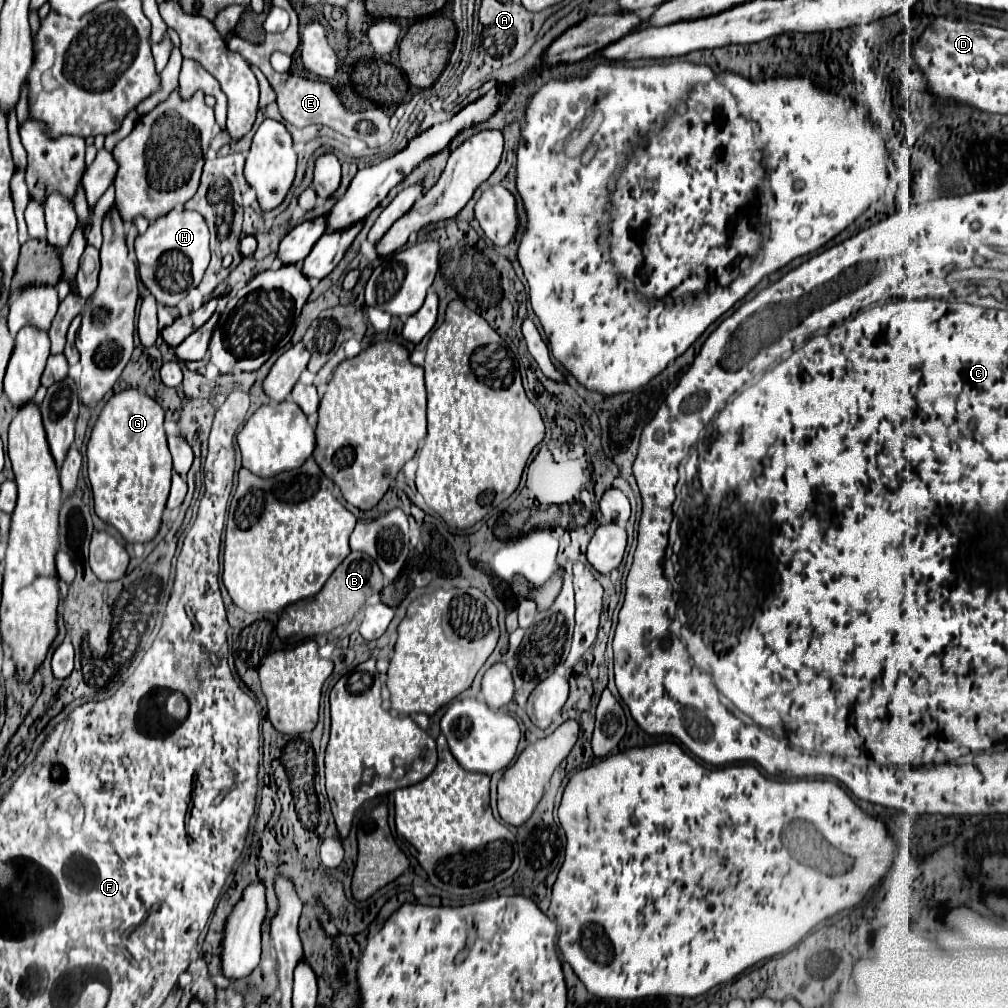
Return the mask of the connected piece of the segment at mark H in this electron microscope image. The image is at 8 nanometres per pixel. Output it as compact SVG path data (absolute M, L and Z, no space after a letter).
M173 209L149 225L149 229L137 237L135 255L139 277L151 295L167 305L175 307L191 287L197 287L209 265L209 229L205 219L197 211Z

